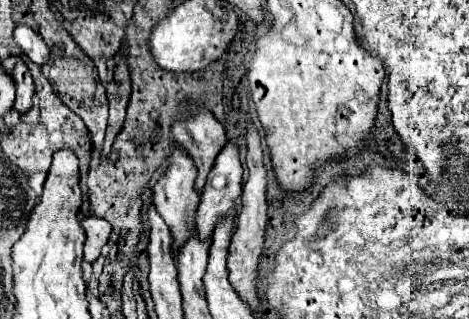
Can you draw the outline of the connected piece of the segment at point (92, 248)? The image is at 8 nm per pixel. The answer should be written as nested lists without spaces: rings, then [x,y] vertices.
[[[87,216],[81,220],[81,226],[87,232],[87,242],[85,242],[85,260],[87,262],[95,262],[101,254],[101,248],[107,244],[109,240],[109,232],[111,232],[111,224],[103,218],[95,218],[95,216]]]

